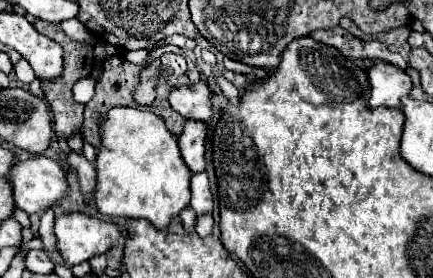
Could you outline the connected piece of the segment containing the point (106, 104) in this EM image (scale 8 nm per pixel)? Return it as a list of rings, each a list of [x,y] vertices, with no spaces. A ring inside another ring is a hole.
[[[112,56],[102,64],[102,76],[96,82],[96,94],[86,104],[82,134],[92,144],[98,146],[98,124],[106,116],[106,110],[114,106],[138,106],[132,98],[136,88],[136,78],[142,70],[140,64],[132,64],[122,56]]]

